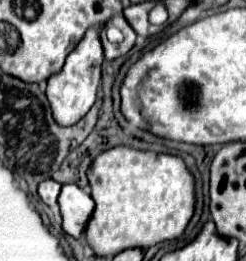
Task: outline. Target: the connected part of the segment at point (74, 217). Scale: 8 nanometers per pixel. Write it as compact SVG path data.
M63 185L59 195L59 207L63 217L63 231L75 239L79 239L85 231L87 219L93 213L93 199L83 193L77 185Z

